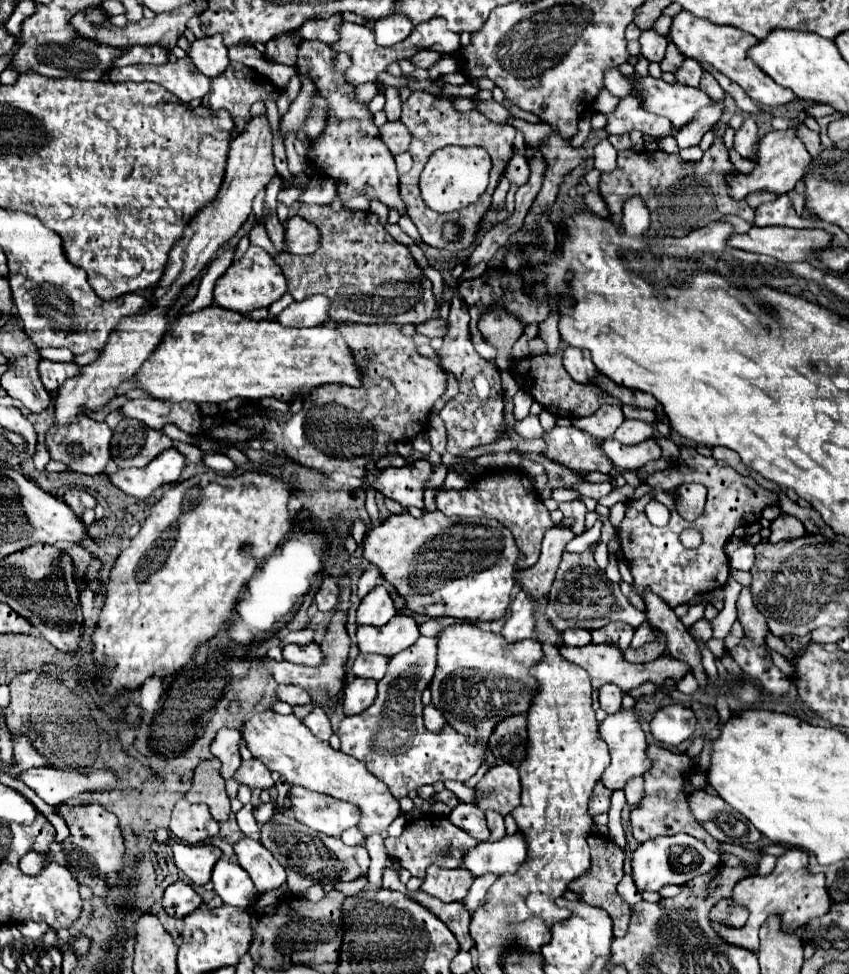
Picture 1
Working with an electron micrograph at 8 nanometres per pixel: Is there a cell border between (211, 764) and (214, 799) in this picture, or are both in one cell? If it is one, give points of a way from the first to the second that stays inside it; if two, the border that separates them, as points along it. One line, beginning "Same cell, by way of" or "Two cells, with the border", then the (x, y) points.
Same cell, by way of (209, 782)

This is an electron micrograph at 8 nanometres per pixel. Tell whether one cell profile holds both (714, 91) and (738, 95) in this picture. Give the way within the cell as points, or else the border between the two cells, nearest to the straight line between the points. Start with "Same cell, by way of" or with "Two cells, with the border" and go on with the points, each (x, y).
Two cells, with the border (703, 71), (711, 73), (714, 76), (714, 79), (716, 79), (716, 81), (720, 84), (720, 87), (724, 89), (725, 92)

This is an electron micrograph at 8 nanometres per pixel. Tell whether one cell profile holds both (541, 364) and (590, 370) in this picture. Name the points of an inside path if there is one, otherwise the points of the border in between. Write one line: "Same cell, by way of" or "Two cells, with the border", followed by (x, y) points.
Two cells, with the border (566, 345), (563, 352), (563, 364), (566, 371), (572, 376), (574, 381), (580, 383), (591, 382)

